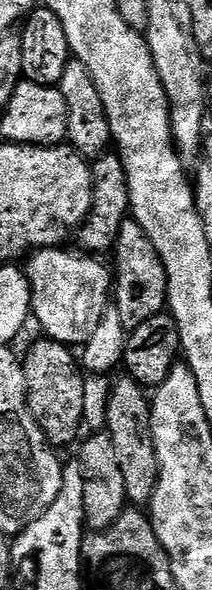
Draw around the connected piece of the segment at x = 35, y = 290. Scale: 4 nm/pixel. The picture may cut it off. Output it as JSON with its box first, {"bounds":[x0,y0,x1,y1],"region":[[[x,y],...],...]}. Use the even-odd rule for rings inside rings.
{"bounds":[25,248,113,344],"region":[[[63,248],[36,249],[30,255],[32,258],[28,260],[27,266],[25,265],[27,279],[31,281],[31,312],[34,321],[39,321],[42,333],[54,342],[83,344],[89,336],[93,336],[93,328],[97,328],[101,316],[109,308],[109,301],[113,296],[113,274],[99,263],[102,261],[98,257],[61,249]]]}

